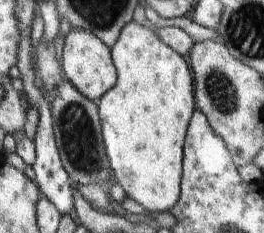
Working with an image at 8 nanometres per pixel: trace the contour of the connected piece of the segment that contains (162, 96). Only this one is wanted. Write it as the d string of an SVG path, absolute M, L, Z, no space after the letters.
M134 21L122 29L118 42L112 47L111 59L117 72L117 83L96 101L96 105L112 181L120 184L126 195L139 203L145 213L170 211L181 195L183 144L190 119L197 108L188 63L155 37L150 25L142 26Z

